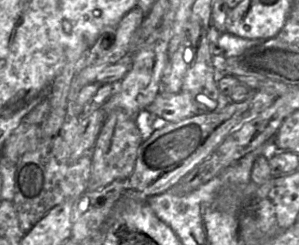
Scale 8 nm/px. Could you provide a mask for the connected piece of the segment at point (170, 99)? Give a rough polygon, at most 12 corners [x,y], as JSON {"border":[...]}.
{"border":[[161,91],[146,111],[161,123],[199,113],[190,94]]}

